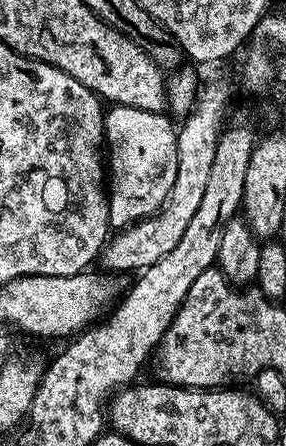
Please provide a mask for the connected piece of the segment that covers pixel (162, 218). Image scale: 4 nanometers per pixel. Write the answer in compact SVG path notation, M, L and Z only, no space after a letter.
M205 85L200 87L197 94L197 102L193 105L193 110L184 117L182 122L185 123L179 126L177 130L177 179L171 188L171 192L167 196L167 200L162 204L160 210L152 214L150 218L134 221L124 228L118 229L116 233L106 241L105 248L99 255L100 265L105 265L106 267L104 267L104 269L106 271L140 271L142 267L155 264L155 260L163 260L163 256L167 256L167 252L171 252L171 248L175 248L175 244L179 244L179 239L183 236L187 224L195 216L195 211L198 210L199 203L204 195L205 185L209 179L211 163L215 157L215 144L219 144L221 131L227 122L227 119L225 119L225 109L227 109L228 106L229 94L223 87Z

